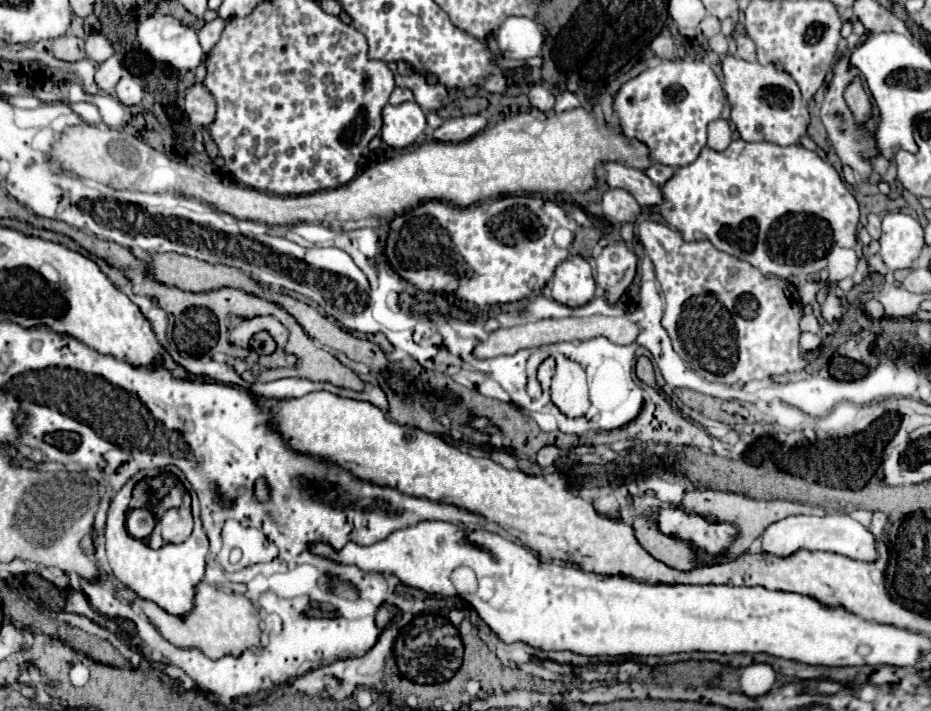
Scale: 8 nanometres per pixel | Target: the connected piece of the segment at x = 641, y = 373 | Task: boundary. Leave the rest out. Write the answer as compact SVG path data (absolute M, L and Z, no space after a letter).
M640 357L638 363L636 363L636 377L646 383L646 385L652 385L656 389L656 379L654 379L654 369L652 369L652 363L648 357Z

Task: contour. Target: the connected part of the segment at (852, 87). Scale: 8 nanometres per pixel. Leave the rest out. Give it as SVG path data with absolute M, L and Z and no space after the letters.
M856 77L852 83L846 85L844 99L846 99L856 123L860 127L864 127L868 123L868 119L872 117L872 101L870 101L866 85L864 85L864 81L860 77Z

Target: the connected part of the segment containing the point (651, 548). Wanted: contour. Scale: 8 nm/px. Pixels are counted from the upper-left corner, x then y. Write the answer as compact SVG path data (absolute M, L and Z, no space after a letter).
M638 515L634 519L634 531L636 531L636 539L640 541L640 545L658 561L676 567L680 571L688 571L692 569L700 559L686 543L680 543L678 539L672 539L668 535L662 535L660 531L656 531L656 525L650 523L648 515Z

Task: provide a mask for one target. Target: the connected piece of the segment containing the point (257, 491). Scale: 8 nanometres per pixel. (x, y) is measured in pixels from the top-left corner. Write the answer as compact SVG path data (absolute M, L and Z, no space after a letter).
M264 477L256 479L256 483L254 483L254 497L256 497L256 501L268 501L270 499L270 485L266 483Z

